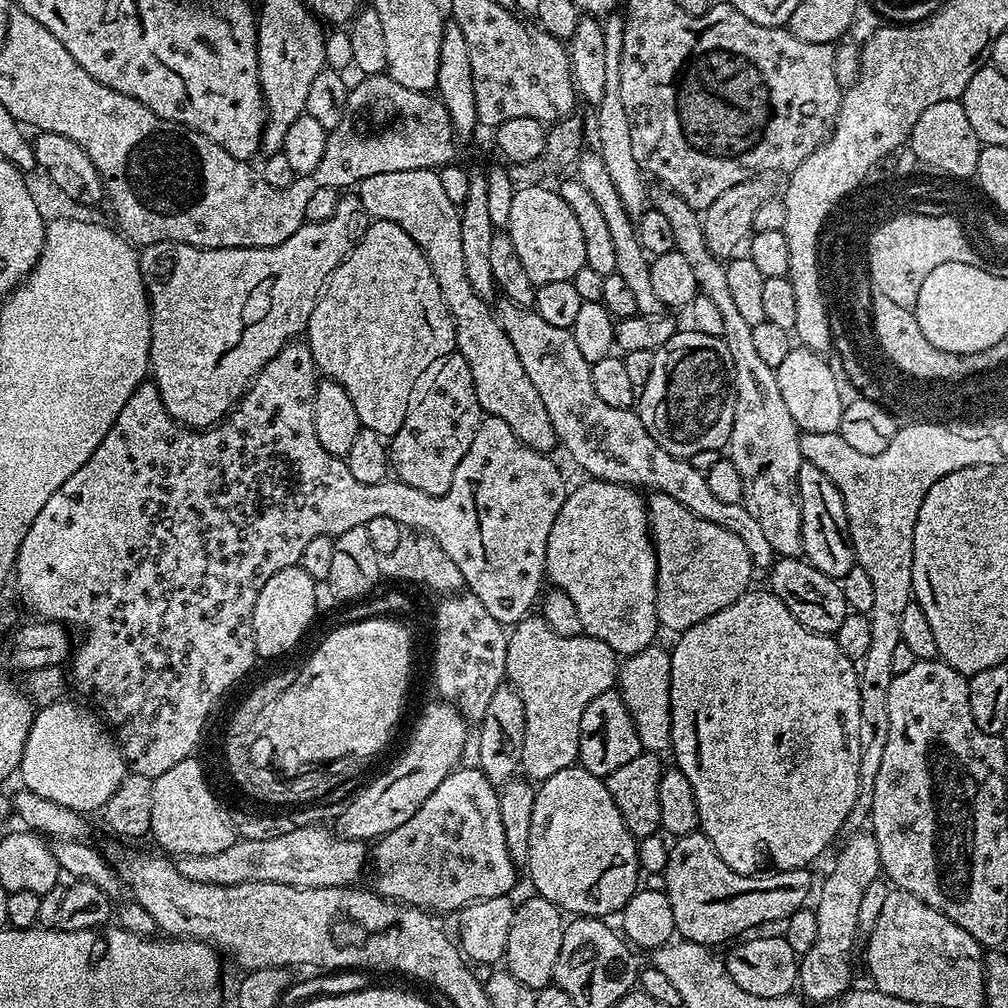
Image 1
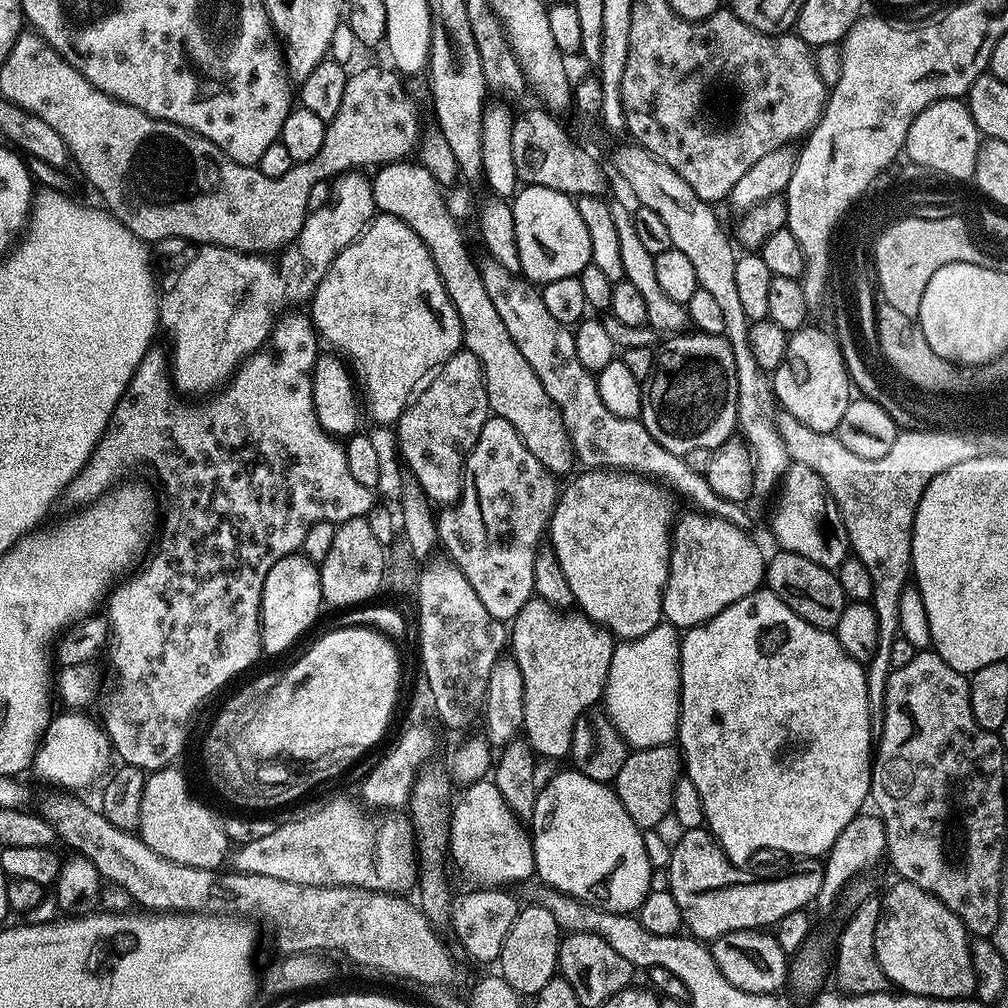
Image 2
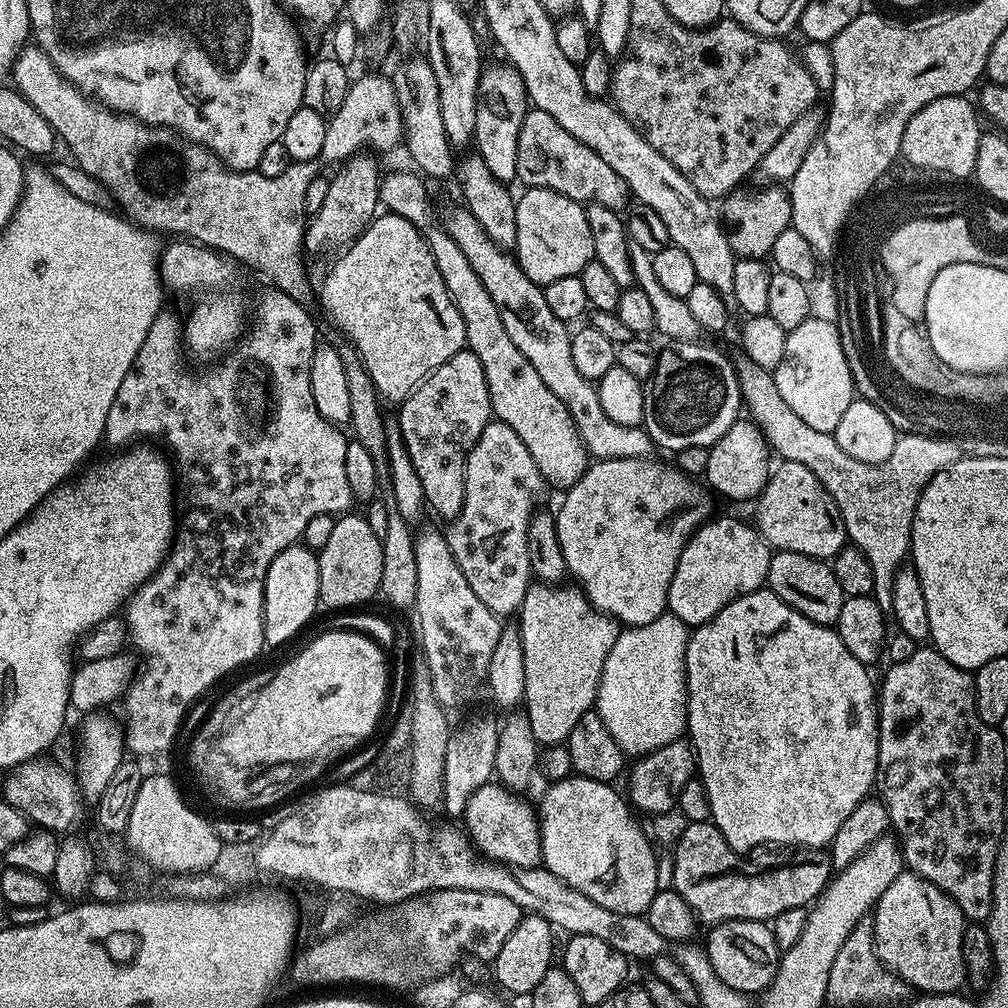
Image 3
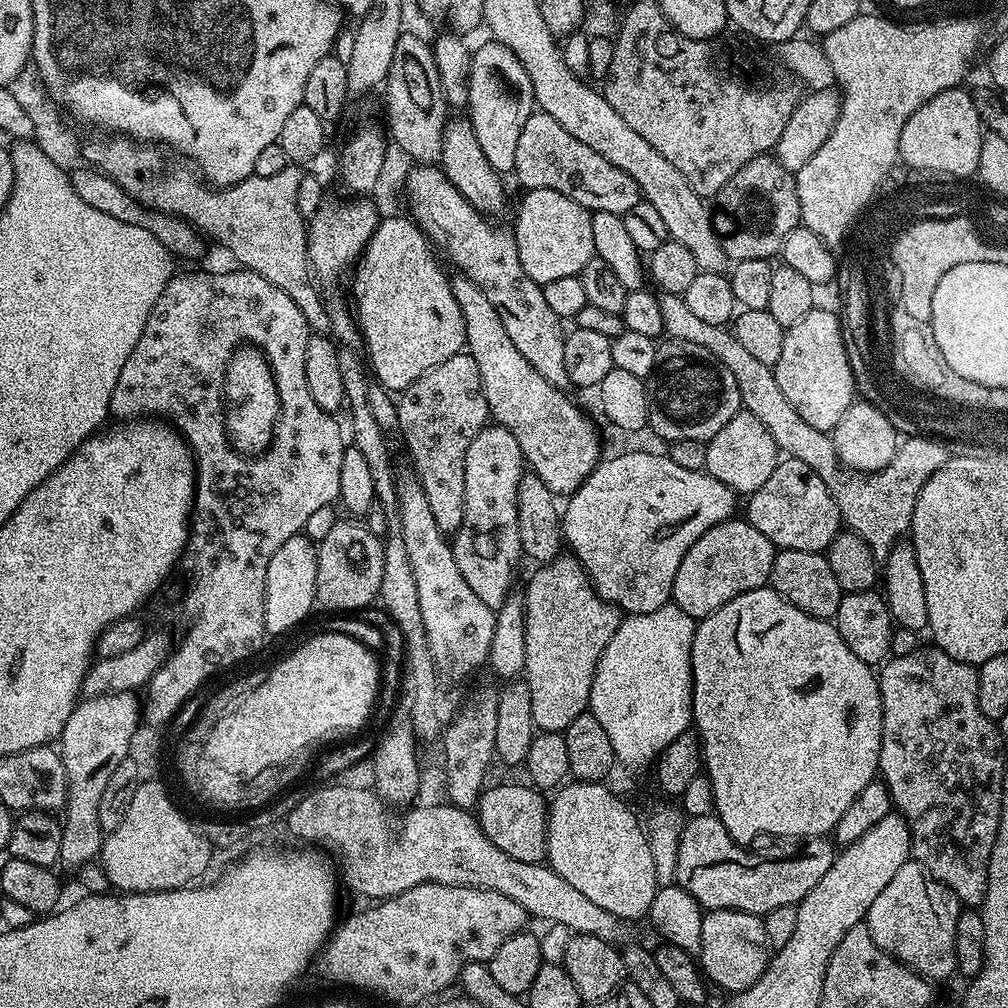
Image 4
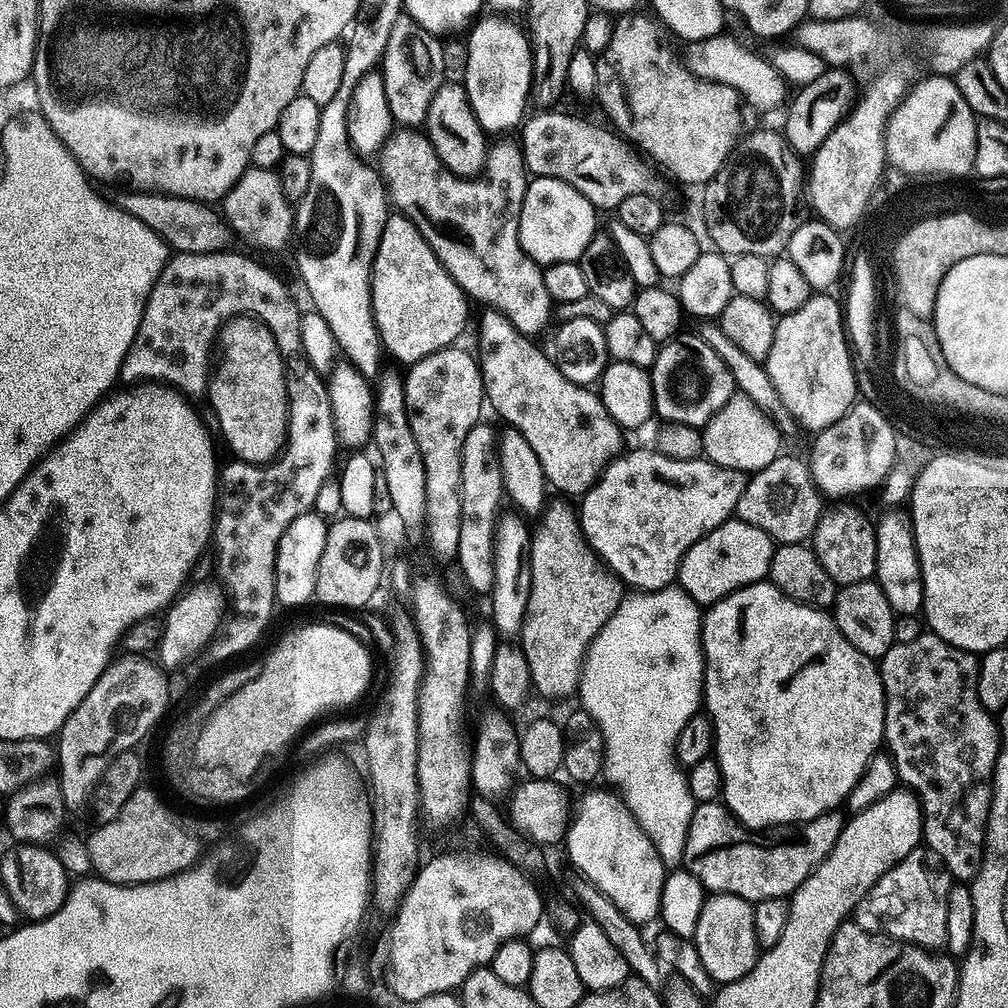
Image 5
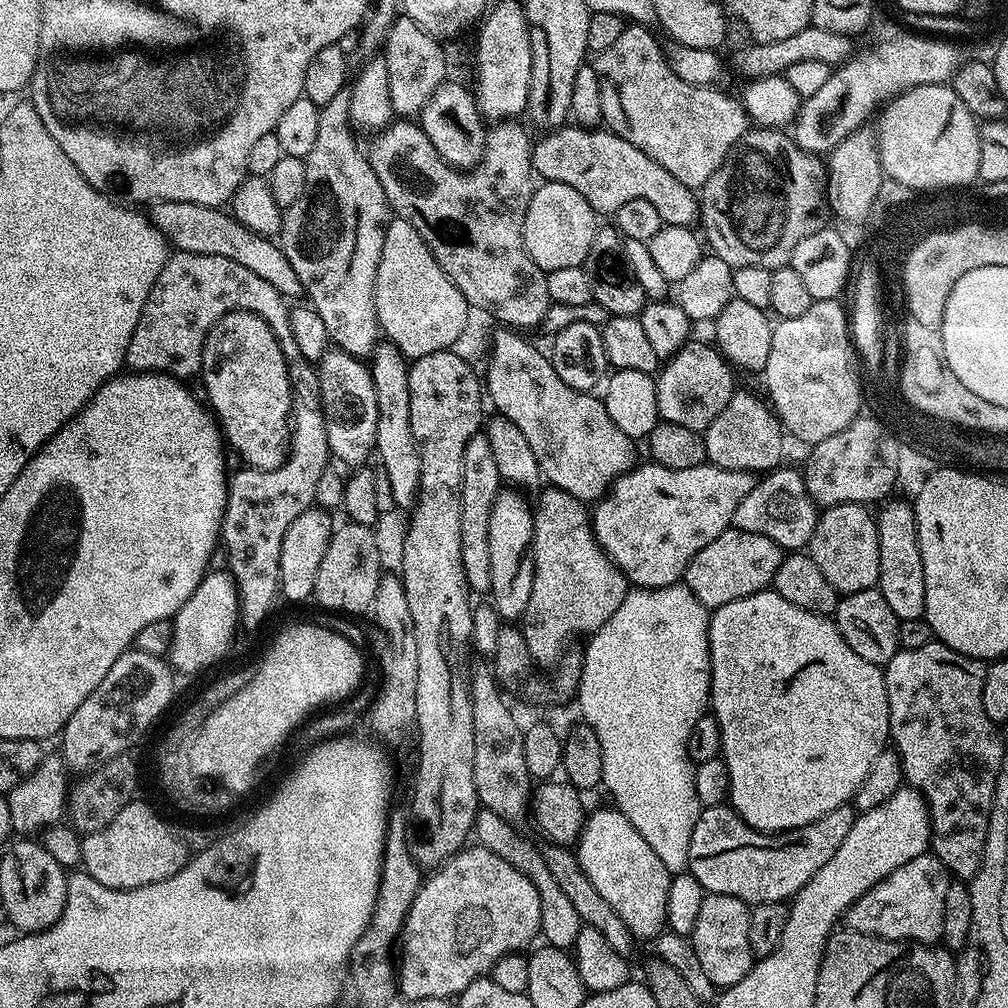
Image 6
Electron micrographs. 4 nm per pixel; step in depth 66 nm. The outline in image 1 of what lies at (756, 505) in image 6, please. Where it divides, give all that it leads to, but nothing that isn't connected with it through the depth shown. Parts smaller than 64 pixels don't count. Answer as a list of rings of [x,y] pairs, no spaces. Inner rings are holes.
[[[804,462],[798,470],[798,494],[802,506],[802,542],[803,555],[822,574],[832,580],[842,579],[850,570],[857,567],[856,555],[852,549],[852,540],[848,536],[848,515],[846,506],[842,502],[842,494],[818,470],[818,466]]]

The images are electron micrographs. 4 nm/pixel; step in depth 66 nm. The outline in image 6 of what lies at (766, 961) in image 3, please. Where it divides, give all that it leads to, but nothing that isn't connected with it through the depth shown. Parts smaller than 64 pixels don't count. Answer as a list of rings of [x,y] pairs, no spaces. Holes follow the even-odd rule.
[[[708,894],[703,897],[690,939],[694,954],[698,954],[698,962],[702,962],[702,970],[706,970],[717,989],[723,990],[734,986],[734,982],[742,982],[752,968],[754,957],[750,946],[749,911],[749,905],[736,896]]]

